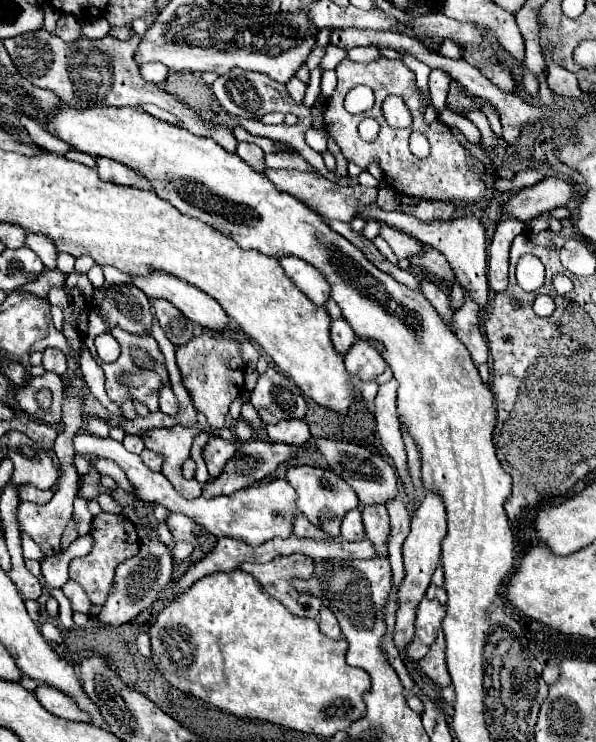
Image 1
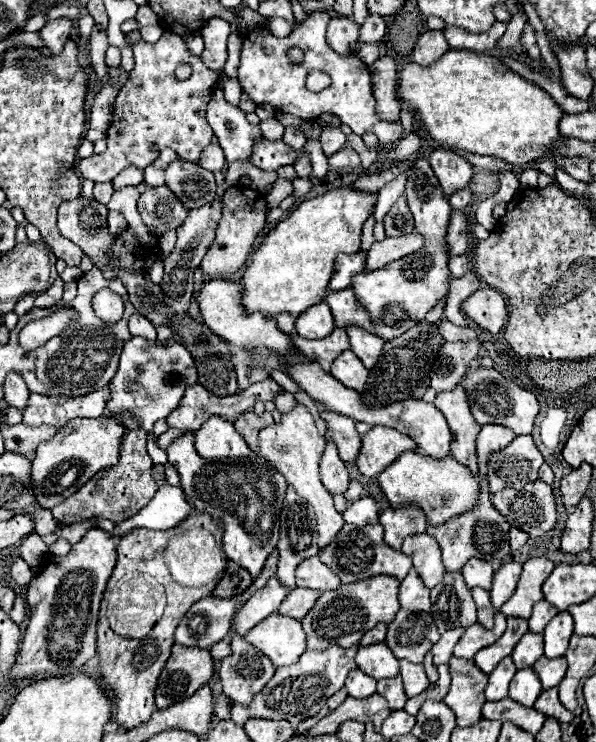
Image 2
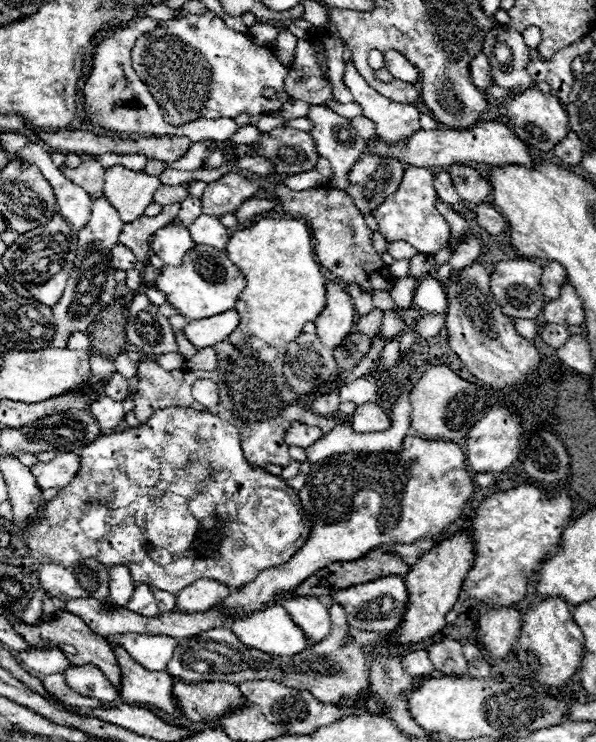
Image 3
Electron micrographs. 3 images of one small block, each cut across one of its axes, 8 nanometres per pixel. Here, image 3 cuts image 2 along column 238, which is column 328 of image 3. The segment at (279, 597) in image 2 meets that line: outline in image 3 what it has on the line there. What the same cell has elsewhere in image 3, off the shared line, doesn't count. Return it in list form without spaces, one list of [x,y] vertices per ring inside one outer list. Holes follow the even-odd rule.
[[[302,596],[284,600],[282,606],[292,614],[292,620],[308,634],[308,638],[316,644],[330,634],[332,618],[328,608],[316,596]]]

